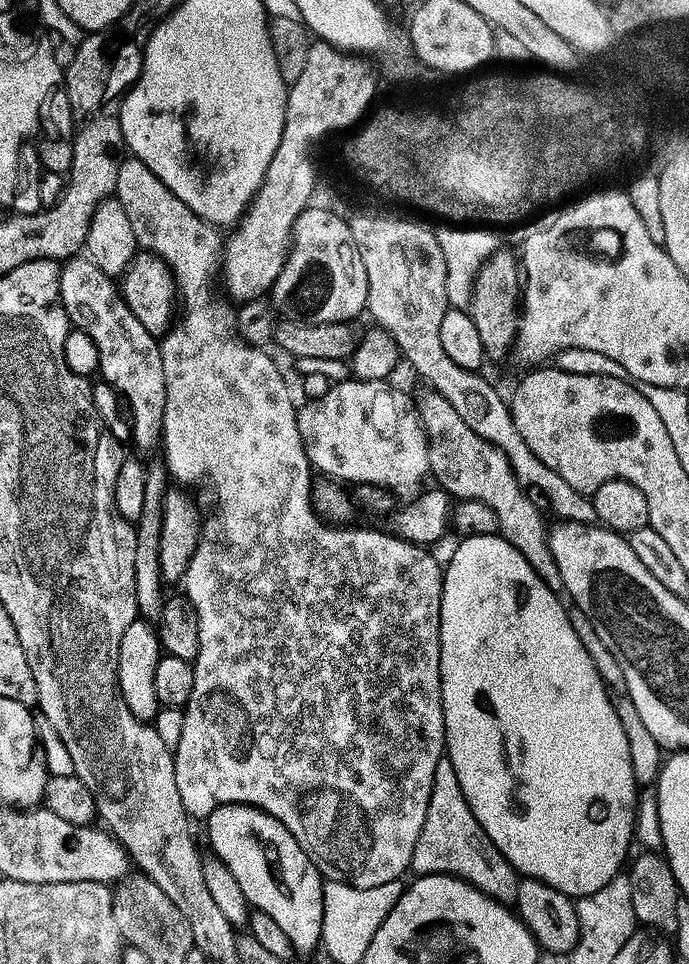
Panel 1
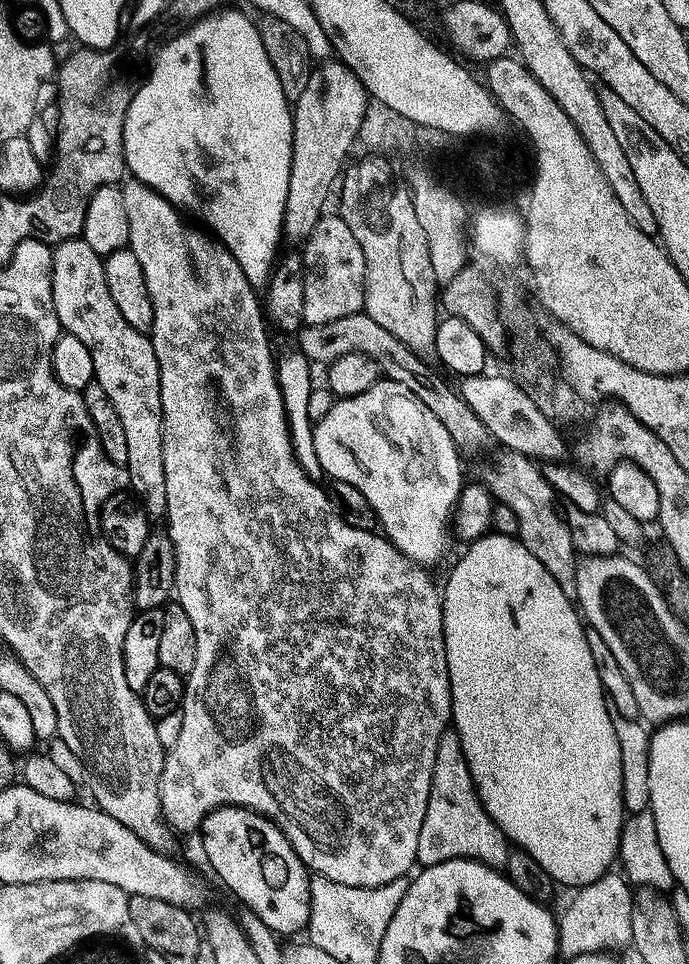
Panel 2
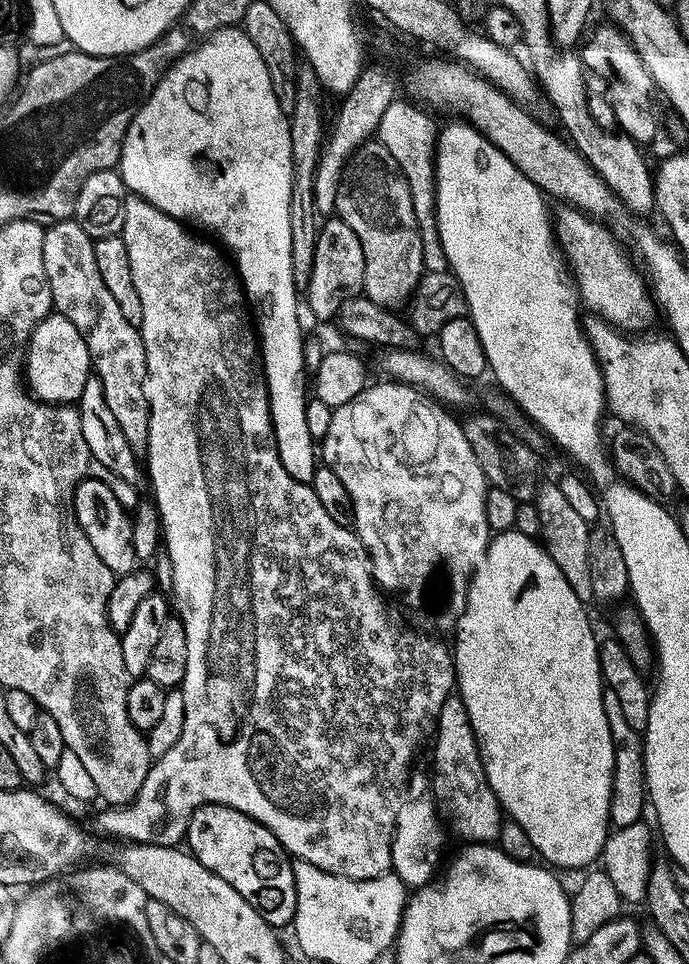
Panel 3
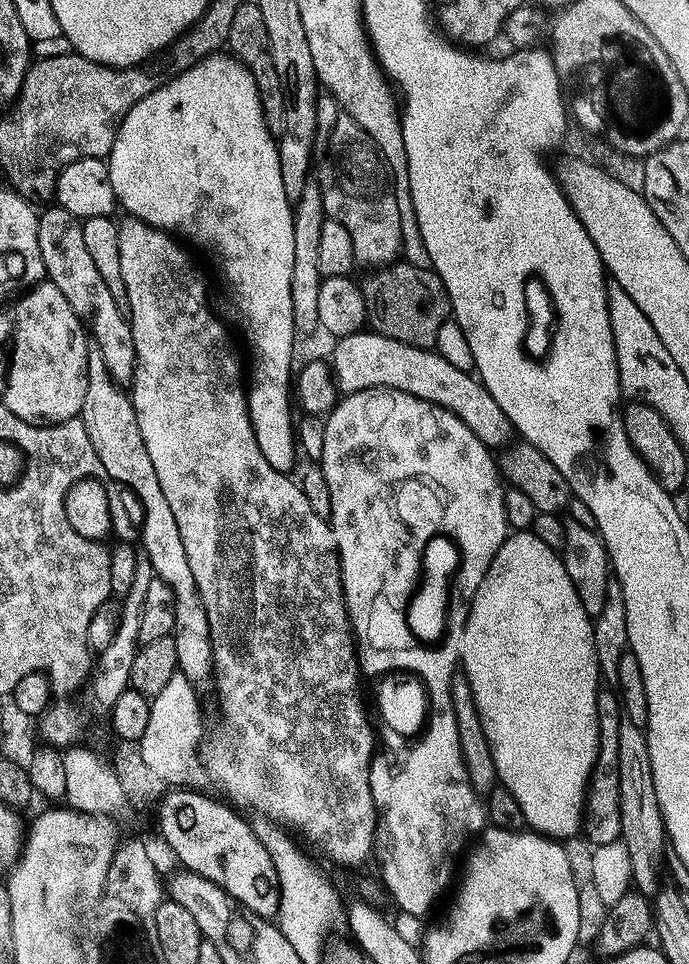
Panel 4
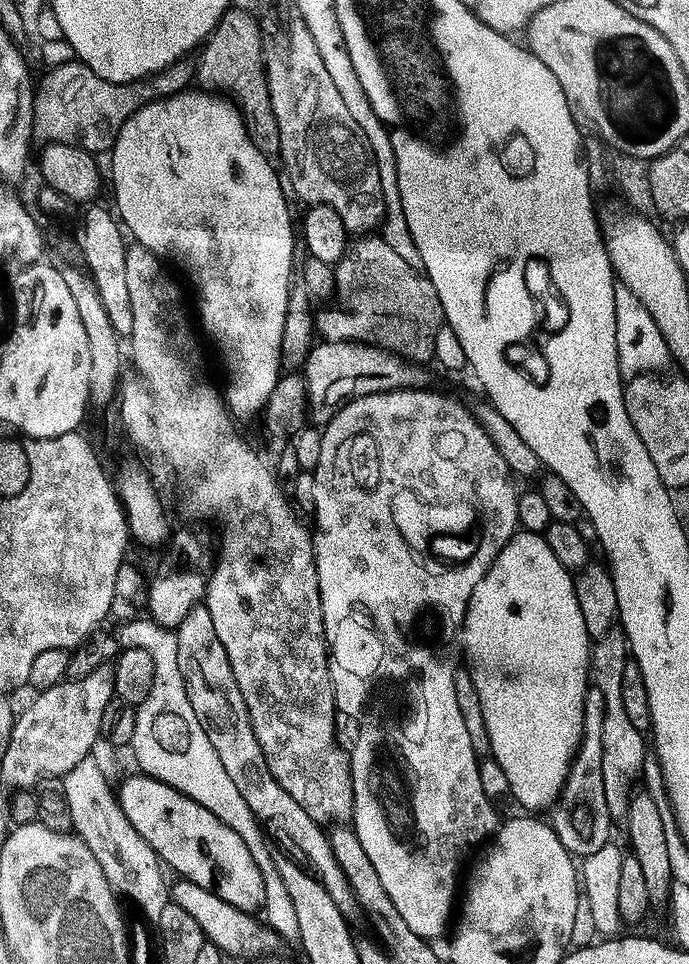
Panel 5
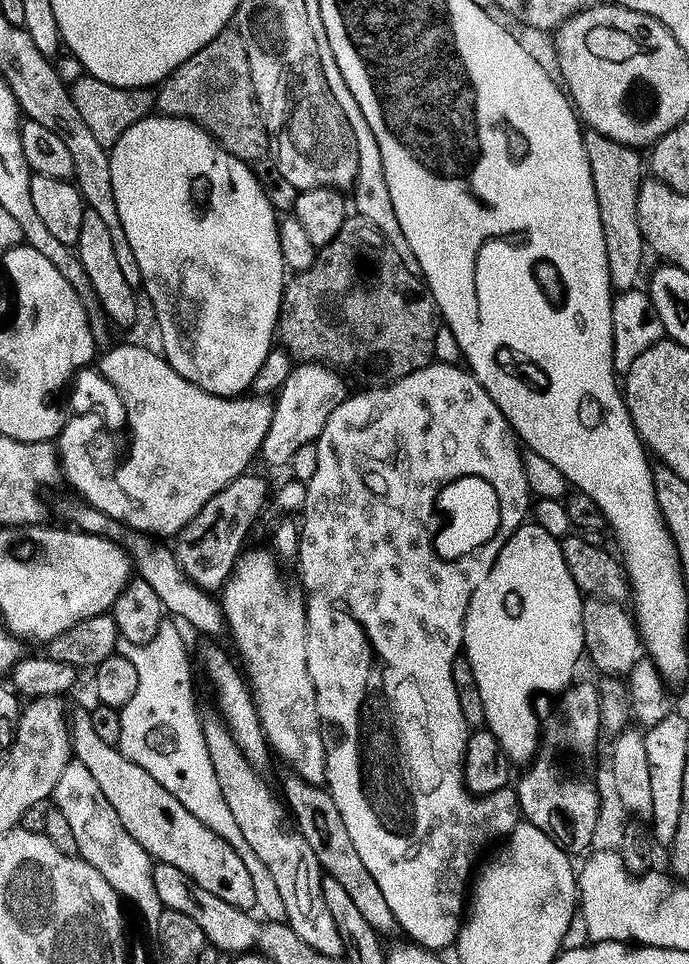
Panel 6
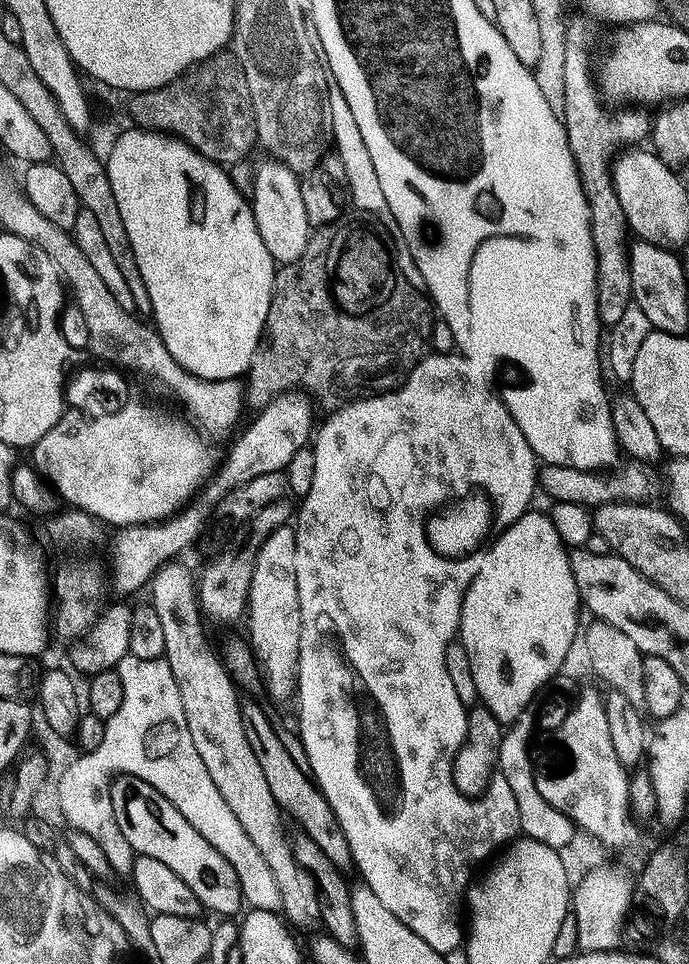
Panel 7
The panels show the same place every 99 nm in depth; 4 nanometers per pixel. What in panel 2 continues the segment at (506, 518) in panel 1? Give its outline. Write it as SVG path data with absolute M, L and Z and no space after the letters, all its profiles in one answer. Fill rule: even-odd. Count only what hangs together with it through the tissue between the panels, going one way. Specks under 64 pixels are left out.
M498 450L492 461L485 466L478 477L479 483L487 488L496 504L505 504L518 516L518 538L546 566L554 582L562 586L569 598L576 595L576 566L578 553L572 541L572 532L564 521L561 509L556 509L557 497L541 465L528 459L522 453ZM553 496L553 497L552 497ZM556 499L556 500L555 500Z

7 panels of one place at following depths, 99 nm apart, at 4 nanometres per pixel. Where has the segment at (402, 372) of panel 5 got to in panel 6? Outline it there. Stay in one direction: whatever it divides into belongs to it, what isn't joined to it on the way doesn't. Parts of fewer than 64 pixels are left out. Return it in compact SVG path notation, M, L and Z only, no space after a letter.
M300 362L291 369L289 376L275 393L272 405L270 430L262 442L258 456L268 464L287 465L294 450L320 439L320 432L330 414L350 395L350 389L344 385L341 373L326 364L309 364Z

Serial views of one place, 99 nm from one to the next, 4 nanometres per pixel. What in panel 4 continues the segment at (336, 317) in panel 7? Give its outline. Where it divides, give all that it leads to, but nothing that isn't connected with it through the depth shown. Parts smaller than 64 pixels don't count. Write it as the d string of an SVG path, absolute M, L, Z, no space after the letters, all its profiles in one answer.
M393 262L373 272L376 273L362 281L367 327L410 346L432 348L438 326L450 318L452 310L439 274L431 268L419 268L407 262Z

